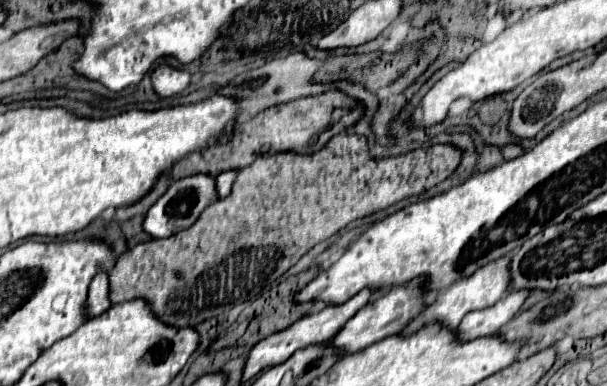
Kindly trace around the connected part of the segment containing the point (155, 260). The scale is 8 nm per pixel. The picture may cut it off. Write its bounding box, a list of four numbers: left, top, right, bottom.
[110,134,464,326]

